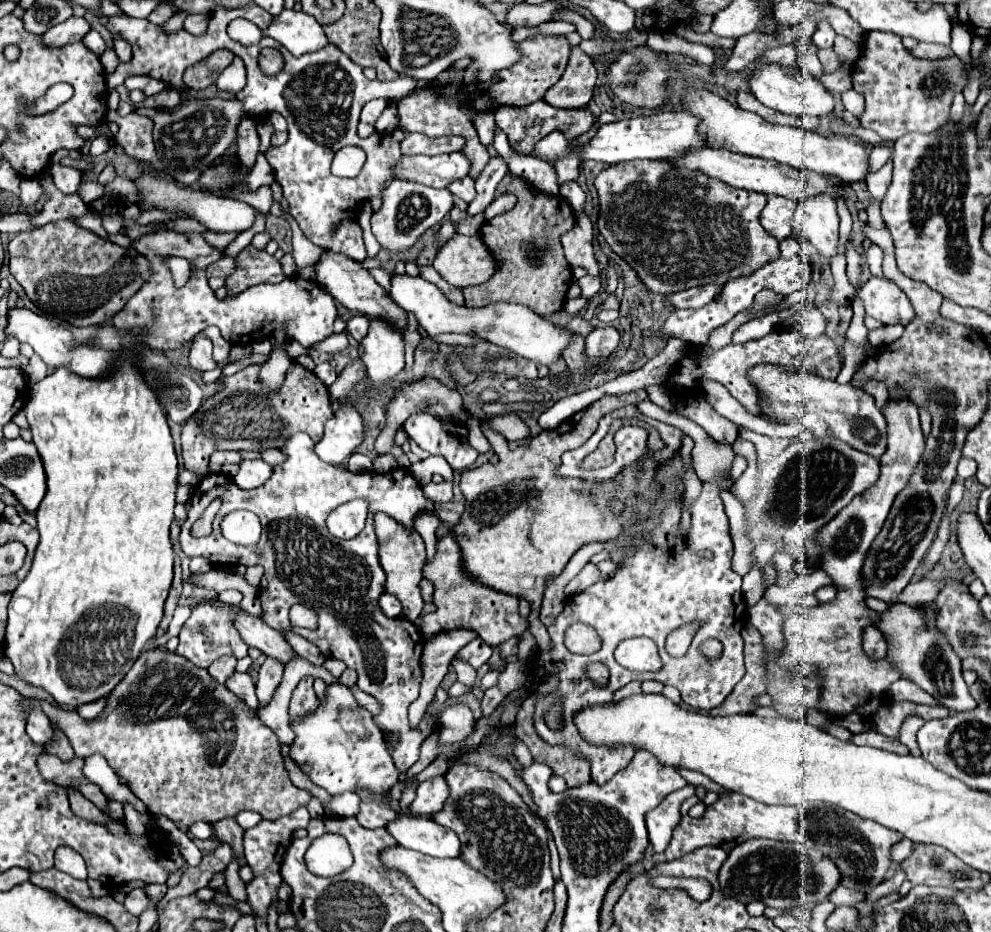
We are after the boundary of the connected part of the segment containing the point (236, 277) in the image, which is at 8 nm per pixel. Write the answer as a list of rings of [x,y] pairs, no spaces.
[[[247,246],[237,256],[237,270],[227,278],[227,292],[237,294],[261,282],[281,282],[285,278],[281,264],[275,256],[269,256],[265,250]]]

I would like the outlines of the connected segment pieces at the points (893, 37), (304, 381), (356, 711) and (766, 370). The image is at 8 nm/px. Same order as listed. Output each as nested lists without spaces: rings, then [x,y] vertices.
[[[867,32],[861,58],[853,68],[853,88],[865,96],[865,112],[859,116],[861,126],[877,130],[881,138],[891,138],[891,112],[897,112],[897,138],[919,132],[933,134],[949,120],[953,96],[969,84],[975,62],[969,68],[957,54],[939,60],[917,58],[901,42],[899,34]]]
[[[251,364],[233,376],[223,376],[219,390],[203,400],[201,408],[181,426],[185,470],[207,474],[209,456],[215,450],[281,450],[295,432],[307,432],[313,442],[323,438],[323,426],[333,418],[327,386],[311,370],[291,364],[281,388],[273,392],[259,380],[259,372],[261,364]]]
[[[329,684],[325,688],[325,694],[319,700],[319,706],[311,712],[307,712],[305,716],[291,720],[289,726],[295,732],[295,740],[289,746],[289,756],[293,758],[293,762],[321,788],[325,788],[329,794],[337,796],[343,794],[347,790],[355,790],[357,786],[369,788],[375,794],[385,794],[397,780],[399,780],[399,770],[393,762],[393,756],[387,748],[385,742],[385,734],[381,732],[381,728],[377,728],[377,724],[373,722],[373,716],[361,708],[355,700],[355,696],[351,694],[351,690],[345,684]]]
[[[757,364],[747,370],[747,378],[759,392],[761,414],[779,424],[803,424],[815,438],[837,438],[851,448],[879,458],[887,446],[885,416],[875,408],[875,400],[865,390],[839,384],[833,378],[793,372],[785,366]]]

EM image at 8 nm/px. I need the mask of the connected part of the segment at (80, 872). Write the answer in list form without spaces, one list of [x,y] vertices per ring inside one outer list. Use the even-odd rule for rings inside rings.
[[[61,846],[61,848],[55,850],[55,868],[73,876],[73,878],[79,878],[79,880],[87,878],[85,860],[81,858],[81,854],[77,854],[69,846]]]

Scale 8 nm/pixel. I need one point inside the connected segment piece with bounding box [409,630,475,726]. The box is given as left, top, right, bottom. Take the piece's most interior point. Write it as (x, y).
(438, 652)

